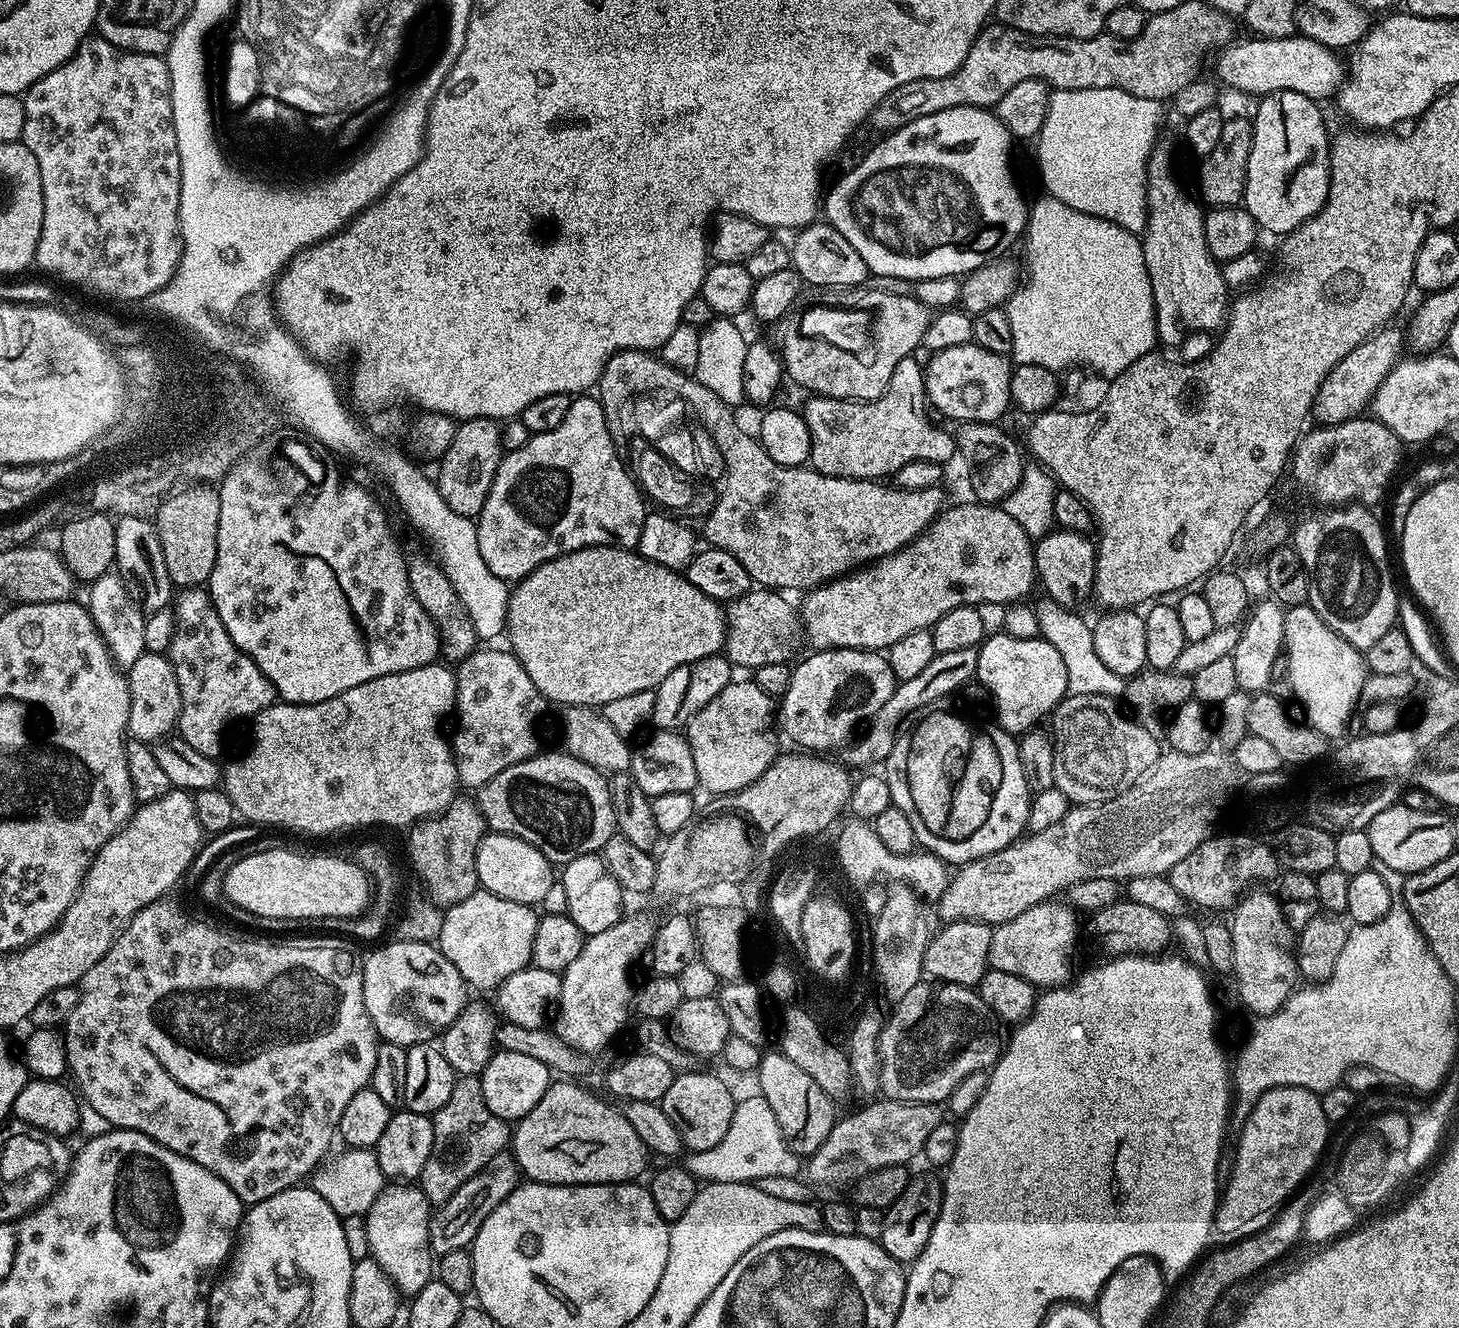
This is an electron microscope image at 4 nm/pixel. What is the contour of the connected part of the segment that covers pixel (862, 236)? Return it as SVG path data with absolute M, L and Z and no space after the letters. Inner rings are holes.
M959 104L956 108L951 108L950 110L942 110L938 114L926 114L922 118L917 120L909 120L905 122L900 128L896 129L894 132L887 133L883 137L885 140L880 140L876 145L869 147L865 154L865 157L858 162L853 169L845 171L843 173L840 181L833 186L832 189L827 189L826 195L822 200L822 216L827 223L831 224L834 230L838 230L838 234L842 234L842 238L846 238L846 242L850 242L850 246L854 246L854 250L858 250L858 254L862 254L862 262L866 262L869 273L874 275L893 275L894 278L904 278L911 280L913 282L918 280L925 280L926 278L942 278L943 276L955 276L957 278L963 278L968 275L969 272L973 272L975 268L981 268L984 264L989 263L993 259L994 254L1000 254L1003 248L1008 248L1012 243L1017 243L1018 237L1025 231L1027 217L1030 211L1029 205L1024 204L1024 200L1020 197L1020 188L1016 185L1016 180L1012 177L1012 144L1014 145L1014 138L1008 131L1005 126L996 116L995 111L986 109L986 108L975 108L974 106L962 106Z

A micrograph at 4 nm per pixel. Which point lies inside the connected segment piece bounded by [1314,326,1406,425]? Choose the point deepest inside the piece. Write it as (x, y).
(1349, 388)

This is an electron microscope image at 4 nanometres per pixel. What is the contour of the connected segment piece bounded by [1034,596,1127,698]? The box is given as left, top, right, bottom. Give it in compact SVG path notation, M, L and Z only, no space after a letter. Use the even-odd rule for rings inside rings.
M1047 596L1038 604L1035 603L1034 612L1039 624L1040 636L1050 642L1062 656L1065 663L1067 688L1069 695L1098 694L1099 696L1121 697L1127 681L1113 671L1106 669L1098 654L1094 651L1094 638L1091 623L1078 616L1076 611L1067 605L1056 603Z

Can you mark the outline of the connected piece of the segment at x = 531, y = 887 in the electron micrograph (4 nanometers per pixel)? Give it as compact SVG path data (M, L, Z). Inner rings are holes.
M489 831L484 835L478 846L476 869L483 891L498 894L498 898L519 904L543 905L546 890L550 890L554 883L554 866L544 857L542 850L530 846L530 842L522 838L508 836L505 832Z

